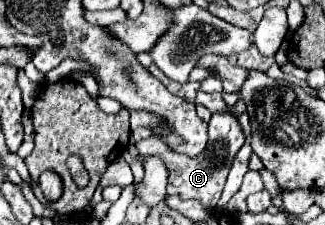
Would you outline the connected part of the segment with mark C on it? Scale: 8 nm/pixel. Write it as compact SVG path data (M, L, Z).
M213 113L209 121L209 141L205 151L199 157L187 157L171 151L169 147L161 147L155 151L157 157L163 159L169 171L167 182L167 195L179 195L181 199L199 199L205 207L215 207L223 185L227 181L227 173L231 169L233 157L243 147L245 135L237 123L237 119L229 113Z

